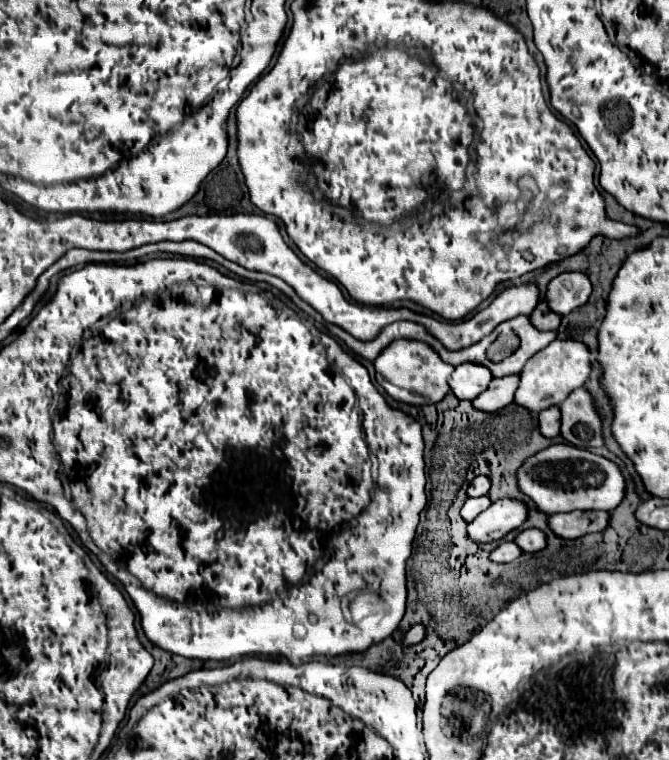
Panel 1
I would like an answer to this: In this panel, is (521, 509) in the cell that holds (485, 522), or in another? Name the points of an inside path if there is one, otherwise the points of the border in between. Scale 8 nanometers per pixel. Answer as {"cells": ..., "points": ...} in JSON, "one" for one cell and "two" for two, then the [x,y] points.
{"cells":"one","points":[[502,512]]}

